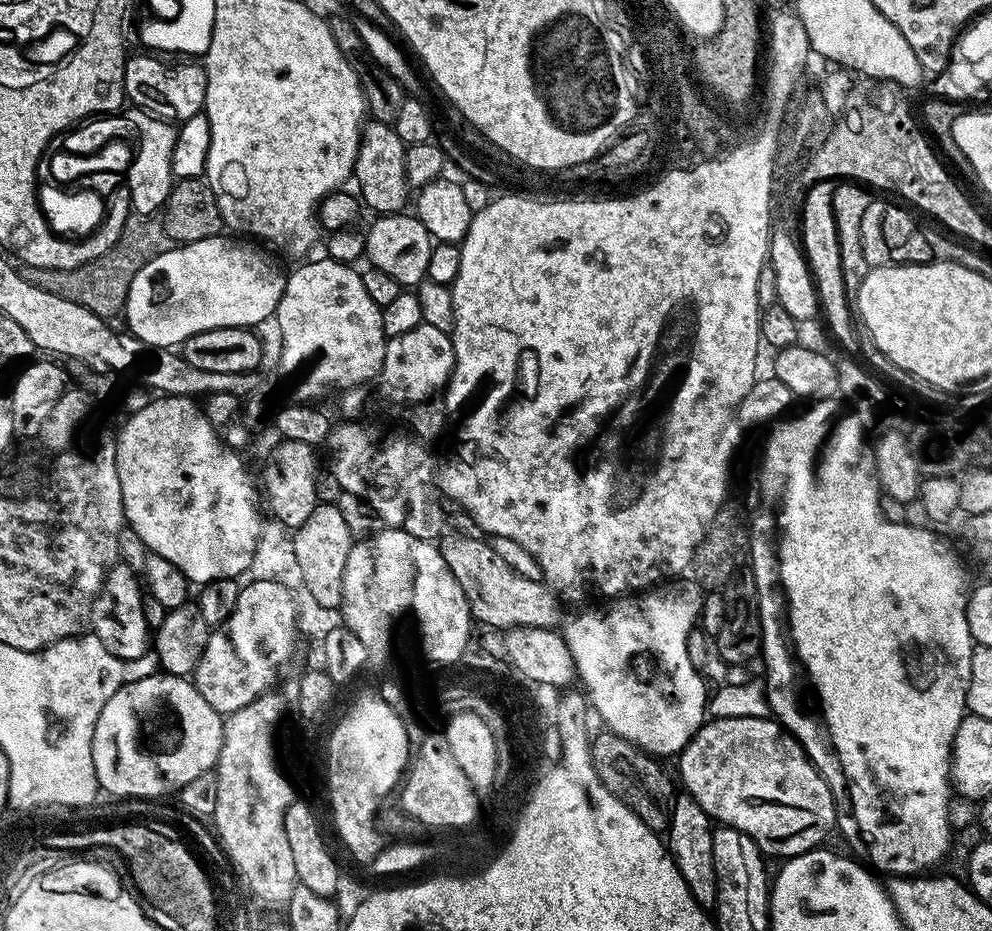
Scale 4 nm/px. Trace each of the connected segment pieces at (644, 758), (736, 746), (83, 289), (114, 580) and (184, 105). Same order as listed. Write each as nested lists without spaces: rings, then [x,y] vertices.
[[[607,730],[593,735],[590,740],[592,749],[592,765],[606,790],[614,794],[623,804],[639,818],[645,826],[653,832],[660,834],[668,827],[668,817],[674,799],[672,780],[664,773],[664,768],[659,759],[649,756],[634,742],[626,742],[618,734]]]
[[[718,717],[709,719],[697,732],[694,738],[680,752],[678,757],[680,763],[680,776],[684,779],[683,791],[692,796],[702,806],[702,810],[713,821],[719,822],[723,827],[733,828],[742,834],[746,834],[753,842],[760,847],[761,853],[765,857],[780,856],[779,858],[791,858],[801,856],[807,852],[819,849],[820,844],[828,836],[828,831],[838,824],[838,813],[836,810],[836,800],[832,796],[832,791],[827,782],[822,778],[822,774],[812,765],[812,759],[806,755],[803,746],[799,744],[793,736],[781,728],[779,720],[769,717]]]
[[[132,214],[124,224],[118,243],[109,252],[86,262],[81,268],[50,270],[42,266],[20,264],[18,269],[22,278],[31,285],[53,292],[58,298],[80,303],[86,310],[100,317],[111,318],[115,312],[123,313],[131,280],[140,268],[146,266],[155,256],[172,248],[173,244],[173,240],[166,234],[163,219]]]
[[[123,562],[117,563],[109,572],[104,589],[92,607],[91,618],[94,635],[104,643],[106,650],[110,650],[110,654],[123,660],[133,660],[150,651],[150,628],[148,632],[148,612],[144,609],[144,600],[146,592],[137,569],[129,568]]]
[[[156,54],[132,55],[124,62],[124,94],[135,107],[169,122],[183,122],[203,113],[206,74],[199,63],[167,64]]]

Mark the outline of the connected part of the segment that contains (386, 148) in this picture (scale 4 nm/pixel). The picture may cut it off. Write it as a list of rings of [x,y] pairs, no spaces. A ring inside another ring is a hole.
[[[369,119],[360,130],[360,145],[354,162],[355,191],[363,207],[372,214],[394,216],[405,211],[410,204],[410,189],[406,178],[406,154],[408,149],[398,138],[395,127]]]

